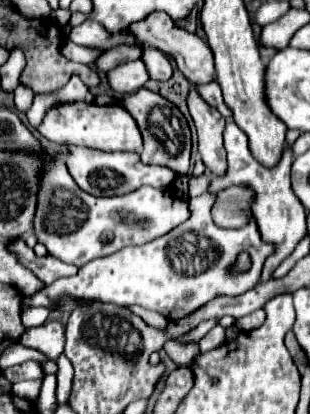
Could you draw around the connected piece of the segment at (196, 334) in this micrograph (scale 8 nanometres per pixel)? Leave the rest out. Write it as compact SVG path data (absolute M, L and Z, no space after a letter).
M201 322L197 328L193 328L191 332L187 332L185 336L181 336L181 342L187 342L187 344L197 344L217 322Z

